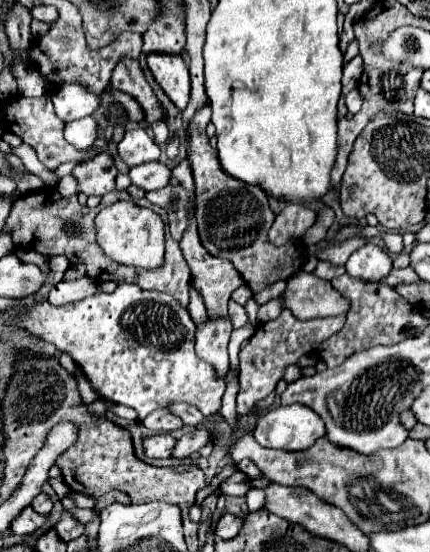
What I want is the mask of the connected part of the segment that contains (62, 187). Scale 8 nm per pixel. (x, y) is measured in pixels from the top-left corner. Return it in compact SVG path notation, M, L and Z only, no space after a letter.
M66 175L66 177L62 177L60 181L58 181L58 185L54 187L62 197L70 197L72 193L78 193L78 183L76 183L76 179L72 177L72 175Z

